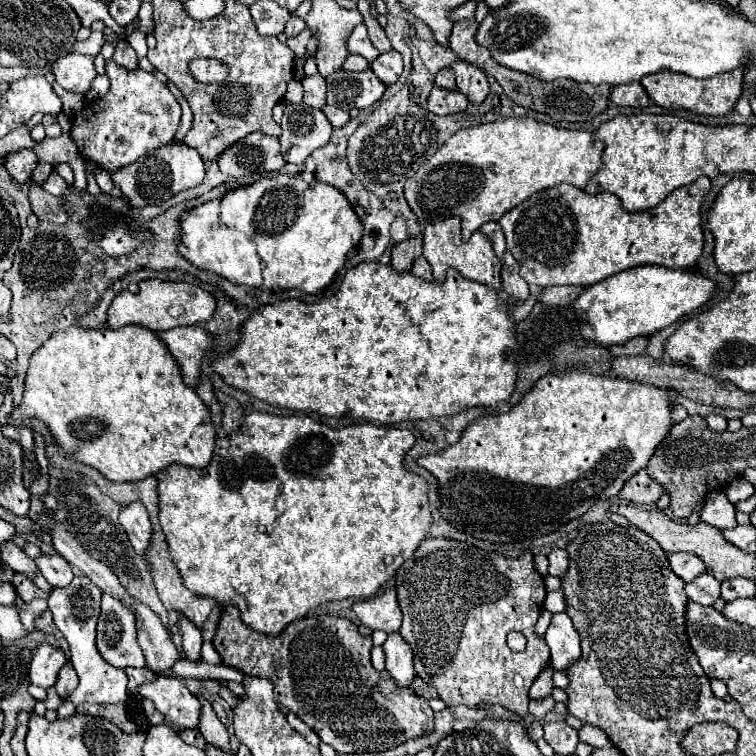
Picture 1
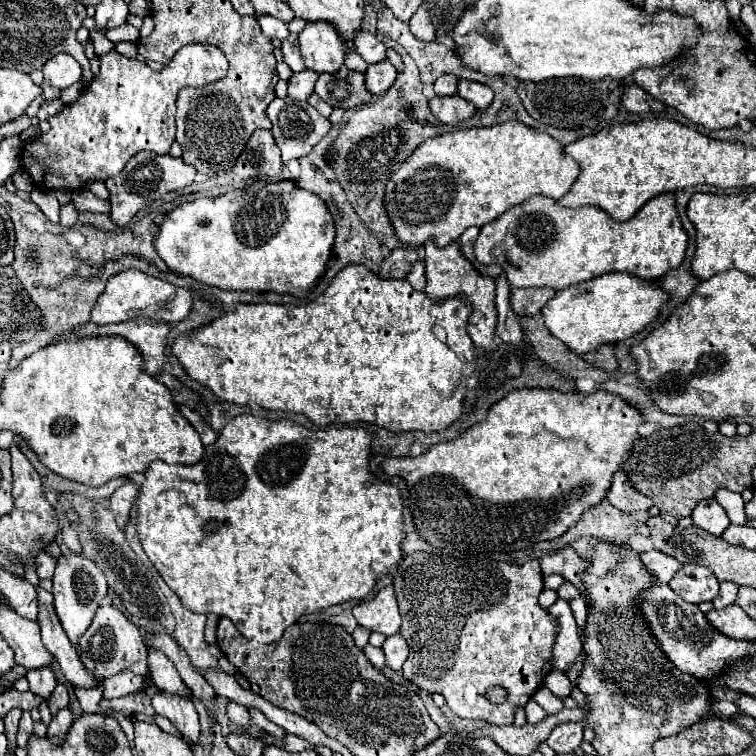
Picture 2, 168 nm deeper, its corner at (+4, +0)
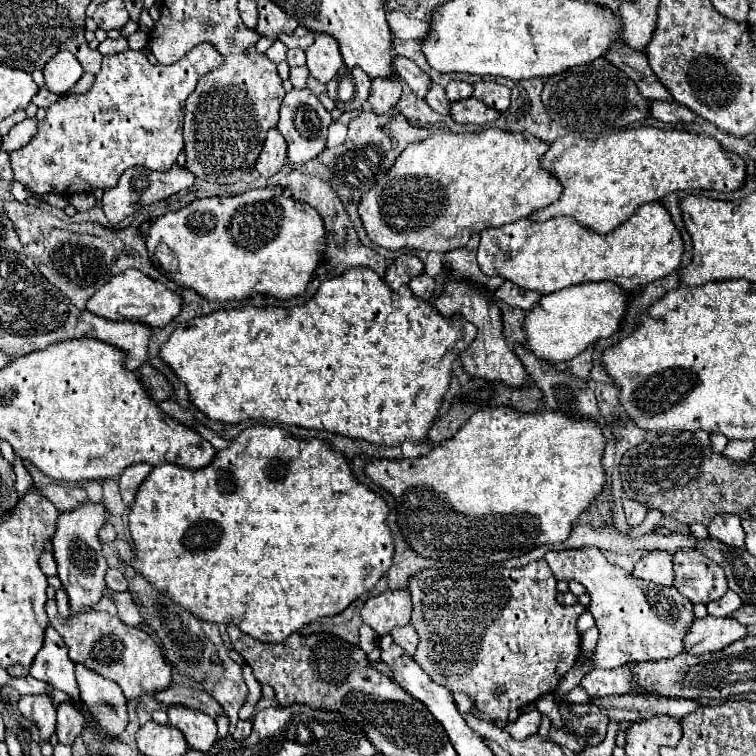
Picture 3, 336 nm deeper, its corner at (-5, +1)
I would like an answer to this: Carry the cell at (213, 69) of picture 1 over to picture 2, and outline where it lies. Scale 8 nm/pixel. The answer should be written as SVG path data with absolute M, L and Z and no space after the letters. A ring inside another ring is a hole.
M188 44L181 48L169 66L163 66L161 72L151 70L147 64L125 58L119 52L111 50L99 58L101 74L87 86L87 90L73 102L67 104L57 116L49 118L51 130L39 138L25 142L21 164L27 168L27 174L35 184L45 188L81 188L87 182L103 182L109 176L117 176L131 156L141 150L155 154L167 154L175 142L175 98L183 86L205 86L221 80L227 74L227 58L219 48L207 44Z

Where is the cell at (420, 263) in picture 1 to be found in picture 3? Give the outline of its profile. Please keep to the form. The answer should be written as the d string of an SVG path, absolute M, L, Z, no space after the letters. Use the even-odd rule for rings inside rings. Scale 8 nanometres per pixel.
M422 273L422 275L418 275L418 279L408 283L408 287L414 295L418 295L418 299L430 299L434 293L434 279L428 277L426 273Z

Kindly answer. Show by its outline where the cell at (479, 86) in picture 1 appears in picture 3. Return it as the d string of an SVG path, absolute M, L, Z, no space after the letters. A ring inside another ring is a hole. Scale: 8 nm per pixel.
M480 81L474 85L474 97L496 111L506 111L510 107L510 89L494 81Z

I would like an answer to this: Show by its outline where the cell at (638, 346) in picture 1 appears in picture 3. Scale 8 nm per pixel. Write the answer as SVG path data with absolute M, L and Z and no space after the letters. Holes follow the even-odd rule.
M592 347L584 349L580 355L566 361L566 371L570 371L572 375L578 375L582 379L590 377L590 369L592 369Z

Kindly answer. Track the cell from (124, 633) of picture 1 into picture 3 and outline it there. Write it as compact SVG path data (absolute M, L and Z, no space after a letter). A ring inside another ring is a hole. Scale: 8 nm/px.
M48 599L46 613L50 625L64 637L66 645L70 647L70 659L106 679L116 681L122 687L126 699L138 699L140 695L158 693L170 687L172 667L164 659L160 647L142 629L124 625L116 615L100 611L84 611L64 619L58 615L54 599Z

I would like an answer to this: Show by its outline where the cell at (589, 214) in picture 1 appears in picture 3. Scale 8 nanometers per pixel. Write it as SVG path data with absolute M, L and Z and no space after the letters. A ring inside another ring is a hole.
M654 201L638 207L638 211L628 221L624 221L620 227L616 227L606 235L594 233L570 217L554 217L544 223L536 223L524 217L504 227L486 229L482 231L482 237L480 237L478 263L486 275L500 275L516 283L520 289L540 291L542 295L560 291L570 285L588 283L588 281L610 281L610 283L616 283L622 291L628 291L628 295L632 295L640 287L670 275L678 267L682 253L684 253L684 245L682 245L680 233L676 231L670 219L670 213L662 207L660 201Z

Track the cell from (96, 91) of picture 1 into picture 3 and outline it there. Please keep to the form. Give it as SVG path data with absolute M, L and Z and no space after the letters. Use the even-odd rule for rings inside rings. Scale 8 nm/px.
M118 37L118 39L104 39L98 47L98 51L102 55L112 55L112 53L118 53L118 51L124 51L128 47L128 41L124 37Z

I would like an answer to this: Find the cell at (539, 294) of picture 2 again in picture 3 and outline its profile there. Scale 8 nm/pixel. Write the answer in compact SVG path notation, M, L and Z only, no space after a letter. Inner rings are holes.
M504 281L504 285L494 291L494 295L498 299L502 299L504 303L508 303L510 307L518 307L518 309L524 309L524 311L528 311L542 297L538 291L524 291L510 281Z

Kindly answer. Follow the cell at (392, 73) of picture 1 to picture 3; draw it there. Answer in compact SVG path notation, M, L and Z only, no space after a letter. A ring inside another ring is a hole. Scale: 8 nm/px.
M374 79L370 87L368 103L376 115L384 115L390 111L402 95L402 85L398 79Z

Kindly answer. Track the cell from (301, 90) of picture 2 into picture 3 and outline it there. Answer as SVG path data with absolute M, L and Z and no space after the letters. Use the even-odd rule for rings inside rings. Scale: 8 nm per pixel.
M304 65L304 67L292 67L290 69L290 83L294 85L294 87L306 87L306 79L308 79L308 67Z

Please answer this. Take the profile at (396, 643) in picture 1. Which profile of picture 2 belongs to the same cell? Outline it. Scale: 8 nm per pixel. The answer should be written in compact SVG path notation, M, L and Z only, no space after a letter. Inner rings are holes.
M393 634L393 636L389 636L389 638L385 640L383 652L385 652L387 666L389 666L391 670L401 670L405 658L407 658L409 646L405 644L405 640L403 640L401 634Z

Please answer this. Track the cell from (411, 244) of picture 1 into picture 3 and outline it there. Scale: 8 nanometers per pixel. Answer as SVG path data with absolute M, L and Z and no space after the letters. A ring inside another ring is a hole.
M412 253L400 255L400 257L386 269L384 281L386 281L386 285L388 285L392 291L398 291L402 285L408 285L414 277L422 275L422 271L424 271L424 263L422 263L416 255L412 255Z

